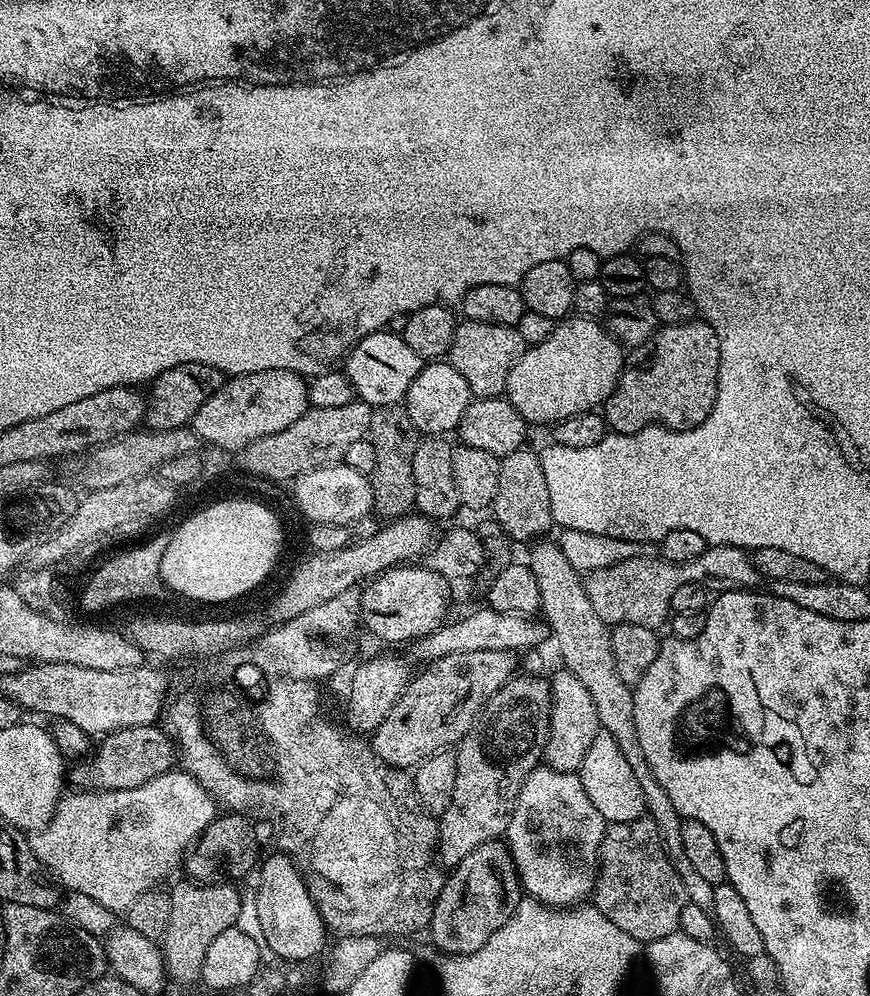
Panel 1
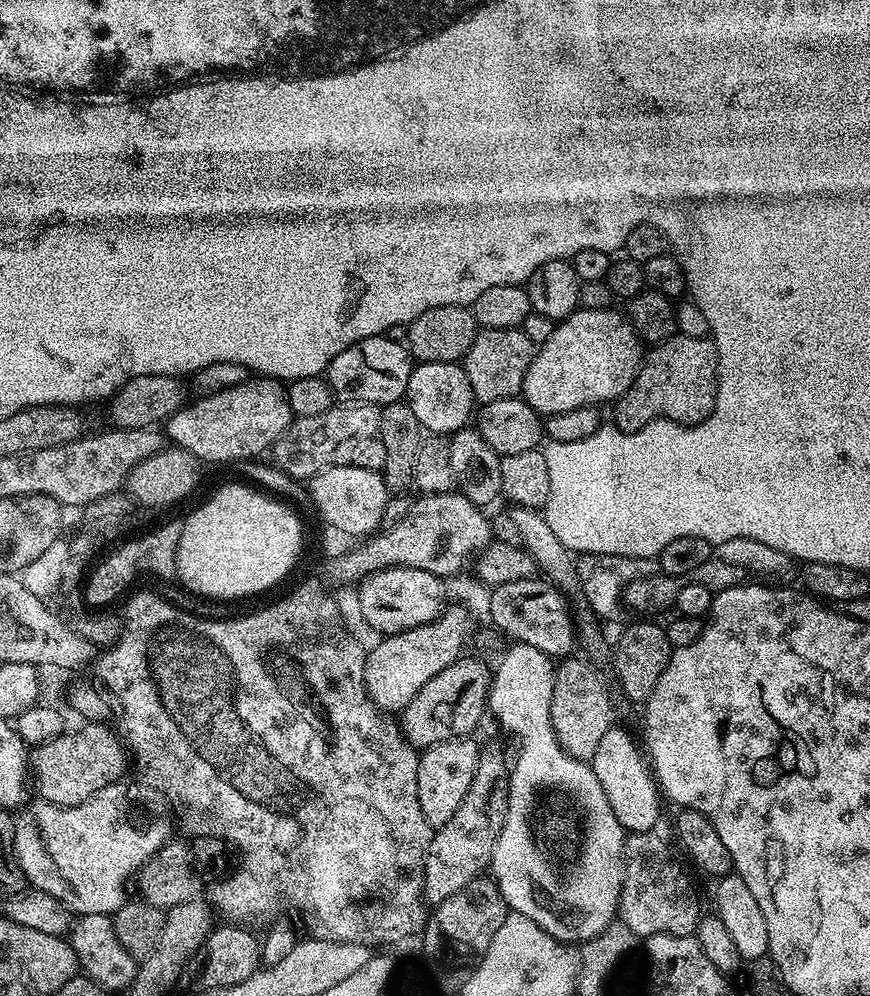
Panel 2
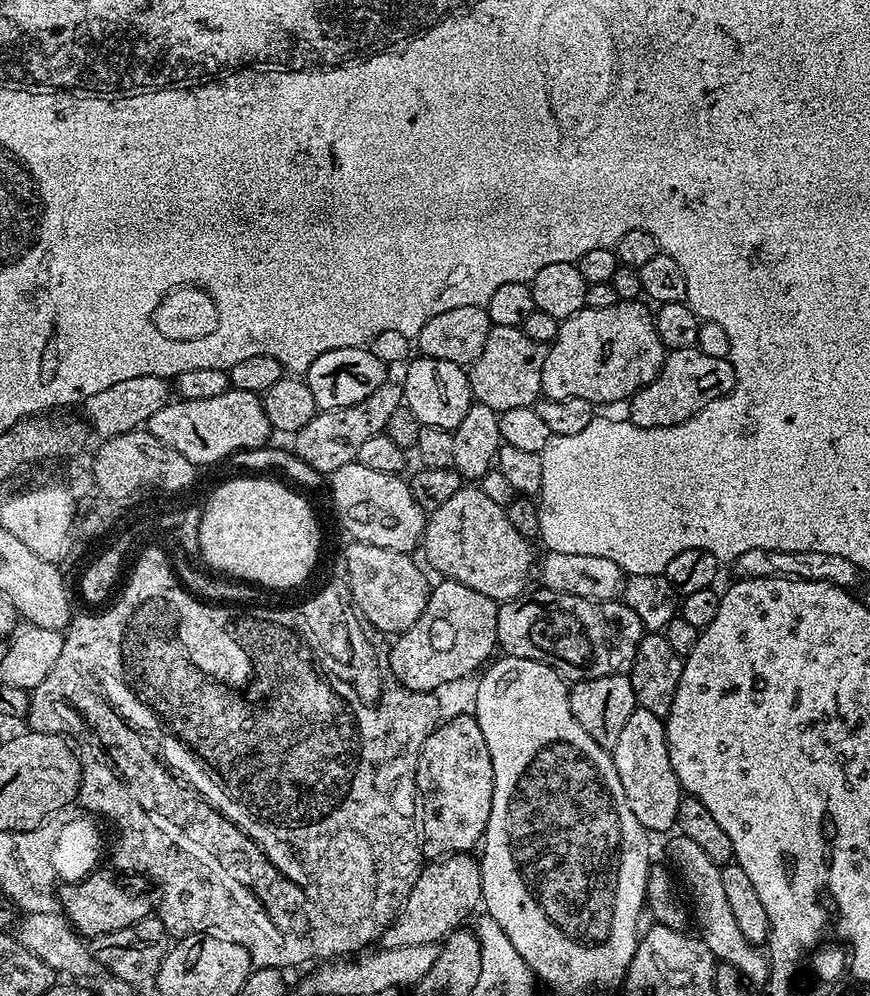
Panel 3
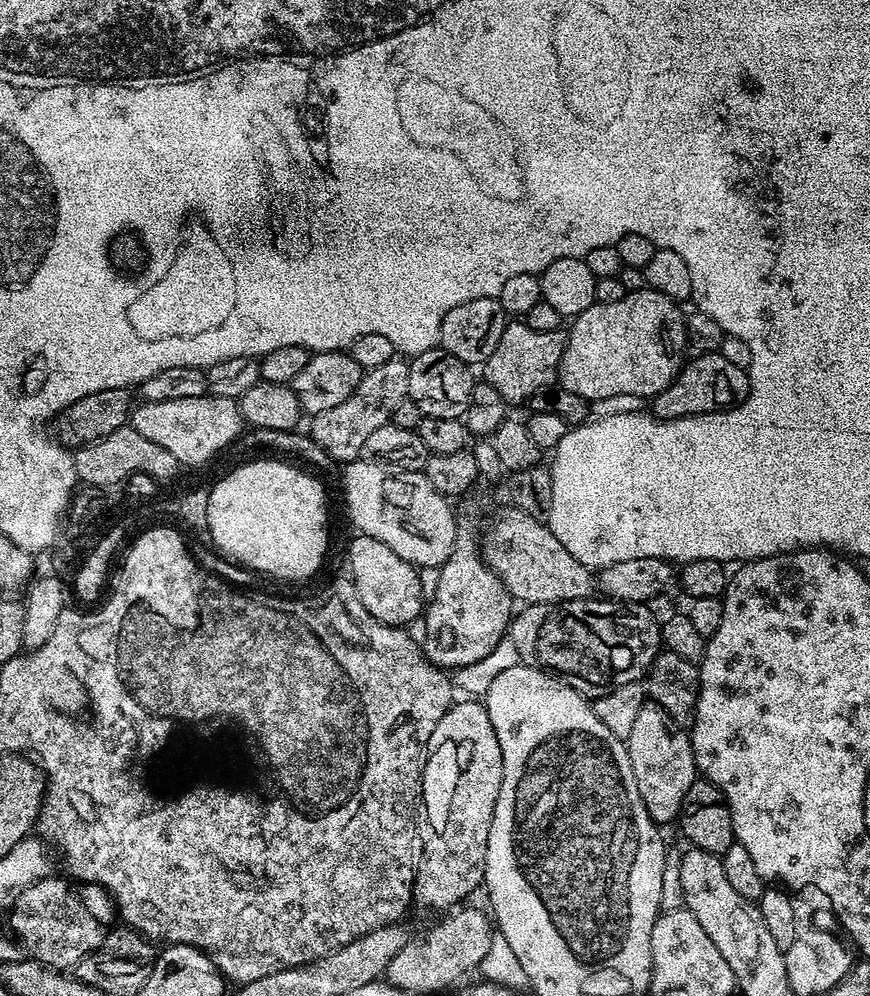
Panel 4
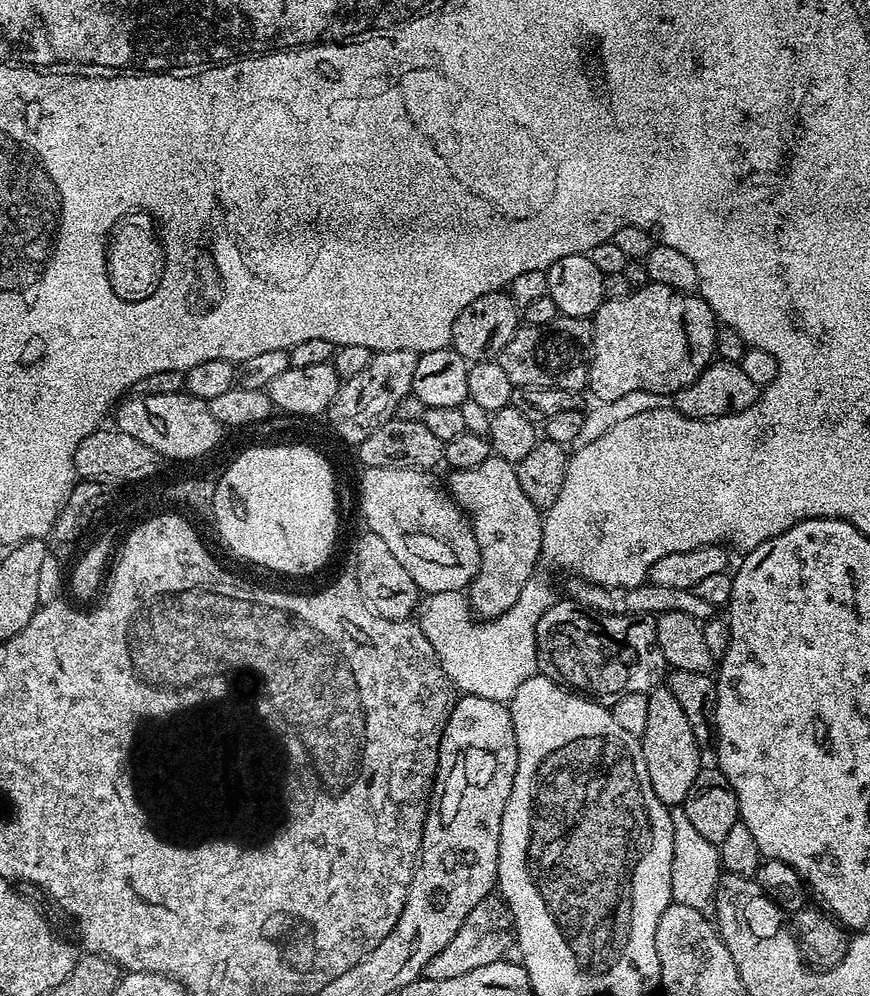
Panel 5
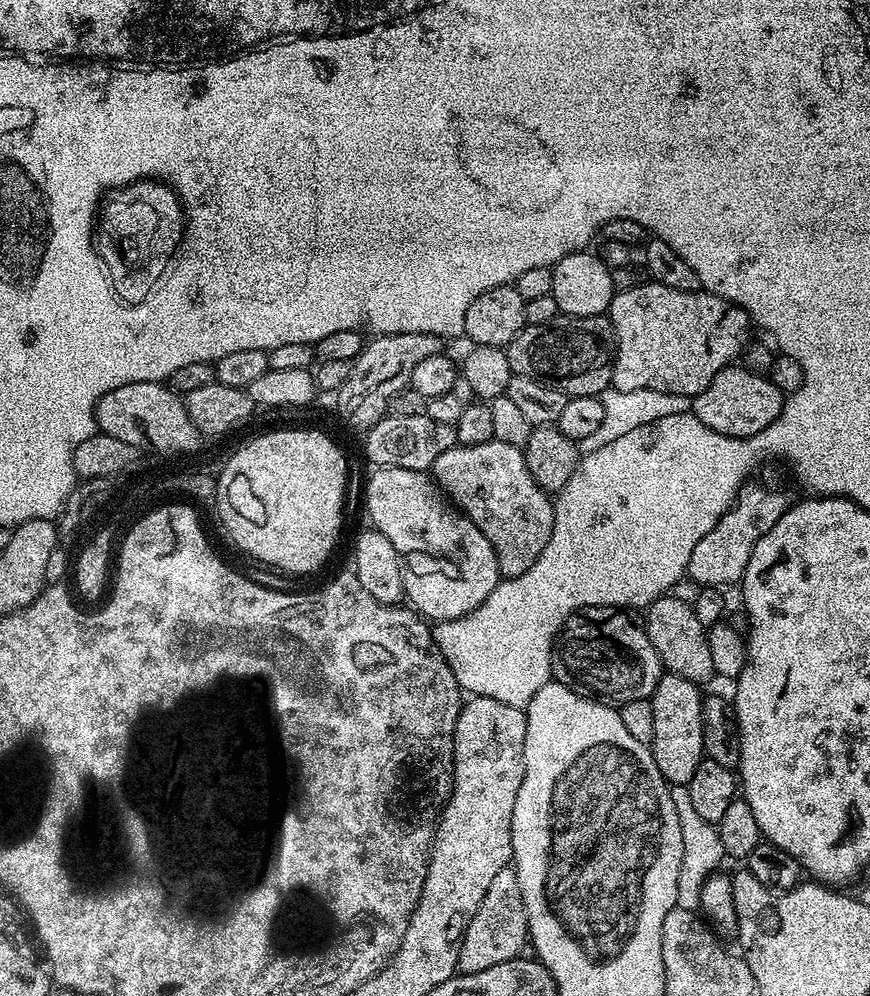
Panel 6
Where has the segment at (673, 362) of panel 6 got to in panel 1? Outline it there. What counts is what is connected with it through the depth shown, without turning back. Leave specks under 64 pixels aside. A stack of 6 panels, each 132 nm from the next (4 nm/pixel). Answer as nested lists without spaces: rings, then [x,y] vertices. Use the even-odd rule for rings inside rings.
[[[569,315],[553,327],[550,338],[546,338],[546,342],[538,342],[521,351],[520,357],[516,359],[506,378],[504,387],[506,399],[512,403],[514,410],[518,410],[518,414],[522,414],[522,418],[532,426],[536,424],[555,426],[571,416],[593,411],[597,406],[603,405],[608,395],[615,390],[620,372],[626,363],[623,351],[625,352],[625,349],[620,341],[606,330],[599,319]]]

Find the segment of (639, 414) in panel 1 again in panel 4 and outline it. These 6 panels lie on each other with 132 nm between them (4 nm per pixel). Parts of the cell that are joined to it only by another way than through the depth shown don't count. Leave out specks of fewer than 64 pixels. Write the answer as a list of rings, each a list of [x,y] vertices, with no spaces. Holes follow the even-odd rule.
[[[719,352],[696,354],[685,363],[684,367],[657,396],[651,397],[650,412],[658,420],[677,420],[683,416],[701,416],[707,412],[719,412],[748,397],[748,373],[745,369],[734,366],[734,362],[726,362]]]

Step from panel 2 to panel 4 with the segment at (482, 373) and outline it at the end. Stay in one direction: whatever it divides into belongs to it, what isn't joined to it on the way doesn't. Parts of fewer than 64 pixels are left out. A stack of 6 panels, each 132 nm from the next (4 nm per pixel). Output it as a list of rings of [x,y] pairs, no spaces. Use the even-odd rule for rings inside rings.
[[[510,322],[506,330],[502,330],[502,339],[498,341],[494,354],[490,354],[490,358],[482,365],[483,379],[494,386],[494,390],[498,390],[498,394],[502,394],[509,405],[516,406],[530,399],[535,392],[548,387],[551,389],[557,383],[567,341],[567,331],[530,330],[528,324]]]

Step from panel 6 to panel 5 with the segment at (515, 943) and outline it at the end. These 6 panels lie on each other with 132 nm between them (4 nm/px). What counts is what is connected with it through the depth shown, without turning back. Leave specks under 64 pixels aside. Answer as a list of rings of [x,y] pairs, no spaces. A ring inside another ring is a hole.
[[[499,895],[487,896],[474,906],[474,910],[470,910],[470,914],[466,914],[466,922],[462,922],[458,934],[454,934],[454,938],[450,938],[434,958],[430,958],[424,976],[429,980],[462,978],[462,974],[470,974],[470,970],[478,970],[478,966],[490,966],[490,962],[505,959],[513,944],[512,915],[507,903]]]

